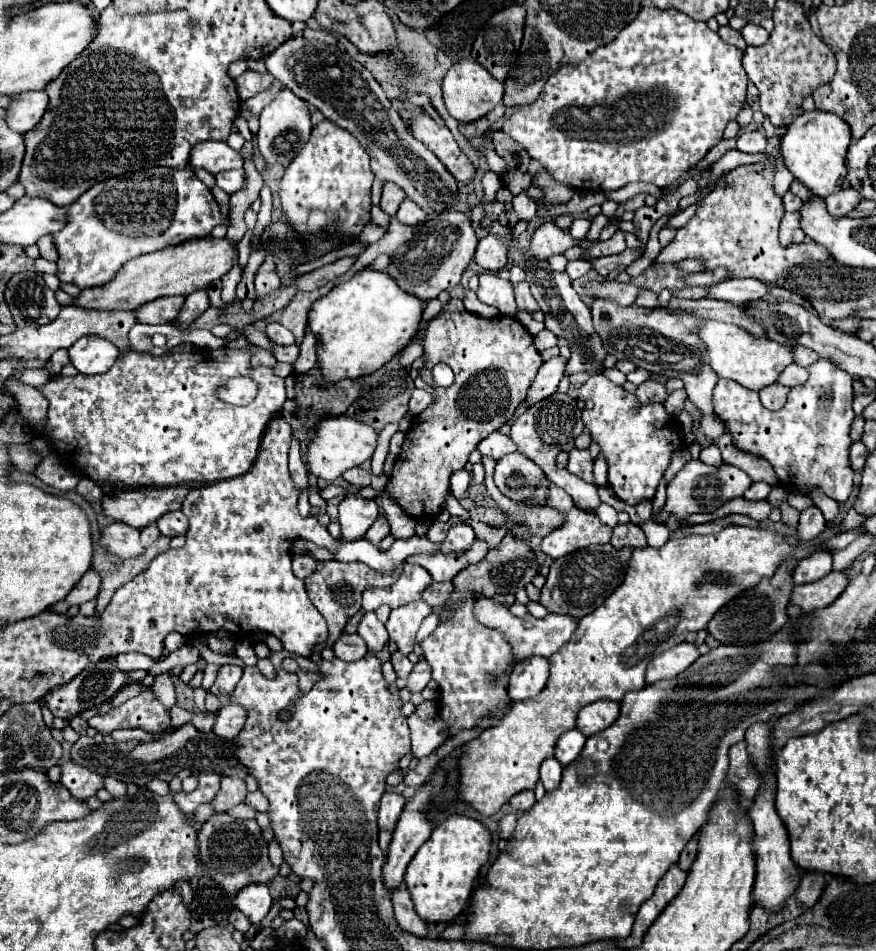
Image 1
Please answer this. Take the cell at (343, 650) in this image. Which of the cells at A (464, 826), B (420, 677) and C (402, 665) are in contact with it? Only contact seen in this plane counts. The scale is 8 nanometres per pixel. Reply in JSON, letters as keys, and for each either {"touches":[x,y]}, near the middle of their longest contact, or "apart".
{"A":"apart","B":"apart","C":"apart"}

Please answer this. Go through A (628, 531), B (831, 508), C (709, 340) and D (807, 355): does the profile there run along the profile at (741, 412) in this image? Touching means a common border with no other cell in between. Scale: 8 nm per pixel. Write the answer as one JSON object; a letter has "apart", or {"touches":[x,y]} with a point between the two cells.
{"A":"apart","B":{"touches":[823,492]},"C":{"touches":[739,383]},"D":{"touches":[813,362]}}

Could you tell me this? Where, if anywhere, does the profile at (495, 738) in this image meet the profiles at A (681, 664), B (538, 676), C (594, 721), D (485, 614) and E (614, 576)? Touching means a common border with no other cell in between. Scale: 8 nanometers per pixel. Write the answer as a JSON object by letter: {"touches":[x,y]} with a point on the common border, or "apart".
{"A":{"touches":[655,656]},"B":{"touches":[541,690]},"C":{"touches":[590,703]},"D":{"touches":[567,642]},"E":{"touches":[615,588]}}

